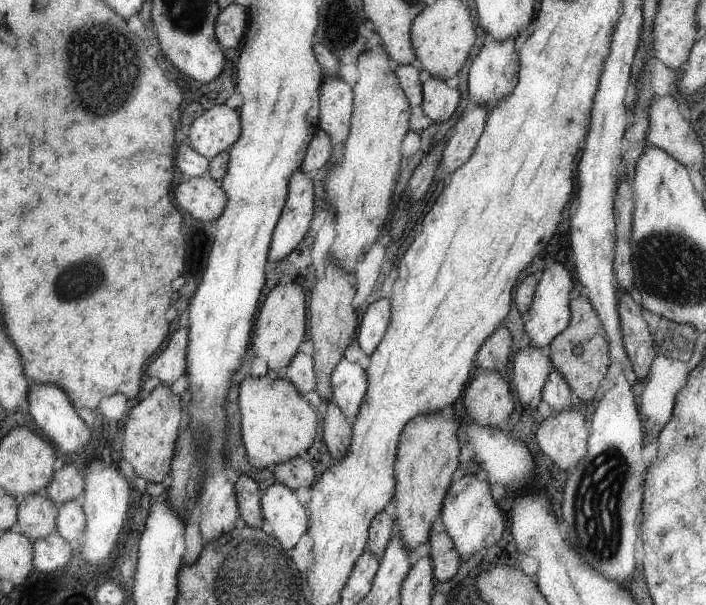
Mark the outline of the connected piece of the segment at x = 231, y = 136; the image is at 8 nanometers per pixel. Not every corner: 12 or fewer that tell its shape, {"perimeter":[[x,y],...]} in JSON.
{"perimeter":[[214,106],[186,129],[191,147],[210,159],[221,181],[228,149],[239,140],[240,118]]}

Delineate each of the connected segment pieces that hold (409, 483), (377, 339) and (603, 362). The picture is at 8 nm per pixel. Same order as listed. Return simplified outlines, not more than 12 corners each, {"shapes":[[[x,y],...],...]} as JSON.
{"shapes":[[[412,418],[396,461],[398,536],[428,542],[458,468],[458,424]],[[389,298],[367,305],[358,346],[369,357],[390,324]],[[586,294],[551,342],[552,368],[592,401],[613,359]]]}

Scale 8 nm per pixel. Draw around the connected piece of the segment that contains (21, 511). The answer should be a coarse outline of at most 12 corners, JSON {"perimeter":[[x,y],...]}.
{"perimeter":[[45,493],[19,501],[17,522],[32,541],[57,532],[54,504]]}

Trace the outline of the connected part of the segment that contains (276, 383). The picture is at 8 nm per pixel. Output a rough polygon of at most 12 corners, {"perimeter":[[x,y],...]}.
{"perimeter":[[313,355],[239,384],[242,442],[264,469],[312,446]]}

